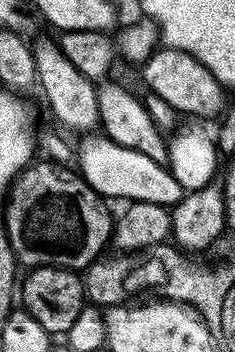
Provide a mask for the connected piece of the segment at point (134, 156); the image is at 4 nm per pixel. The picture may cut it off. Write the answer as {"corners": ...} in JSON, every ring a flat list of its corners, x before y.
{"corners":[[86,134,81,137,82,145,77,145,77,167,83,180,87,180,103,198,119,196,122,202,156,202,167,206,175,206,180,203,184,191,179,182,173,178,170,169,157,164,143,153,134,149,126,149,118,145,105,134]]}

